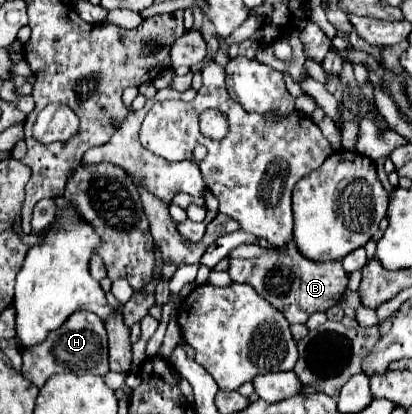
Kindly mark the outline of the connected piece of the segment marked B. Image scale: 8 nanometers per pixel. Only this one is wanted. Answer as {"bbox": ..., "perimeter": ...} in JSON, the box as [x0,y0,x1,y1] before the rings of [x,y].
{"bbox":[230,245,348,323],"perimeter":[[[288,245],[286,253],[264,253],[256,259],[232,259],[230,277],[234,283],[248,283],[272,305],[282,309],[288,323],[306,323],[316,311],[328,311],[340,301],[348,287],[346,271],[340,263],[312,263],[300,255],[296,245]]]}

